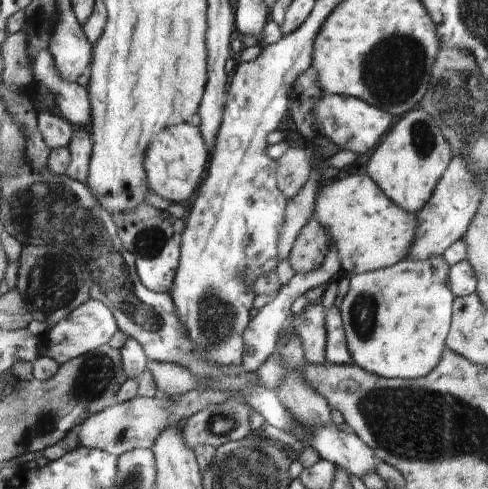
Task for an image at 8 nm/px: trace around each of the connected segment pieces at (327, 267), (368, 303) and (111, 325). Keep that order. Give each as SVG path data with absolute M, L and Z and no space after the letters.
M333 246L333 250L329 253L328 258L325 258L322 266L309 274L294 274L286 285L281 286L281 290L276 294L276 298L274 298L272 302L268 302L266 306L253 313L253 320L243 334L246 353L243 355L243 362L241 364L247 371L258 371L258 368L261 368L268 361L268 358L271 358L271 355L275 352L275 343L282 330L284 330L286 326L291 325L293 317L291 306L295 300L314 288L330 284L339 277L342 271L340 258Z
M433 257L428 261L412 261L404 258L396 265L377 269L376 271L369 271L366 273L356 274L350 279L350 290L346 294L346 298L342 300L340 306L340 315L345 329L345 336L347 341L347 348L352 356L354 365L357 365L361 370L366 370L369 374L379 375L384 379L416 379L417 377L426 377L432 372L441 362L444 350L446 350L447 339L451 333L451 323L454 318L454 292L450 286L451 265L443 257Z
M92 299L86 302L80 308L76 308L70 316L64 318L55 327L52 327L44 338L46 342L45 356L54 358L61 366L72 360L81 358L94 350L108 345L108 342L116 336L119 328L119 321L116 319L114 312L104 302Z

